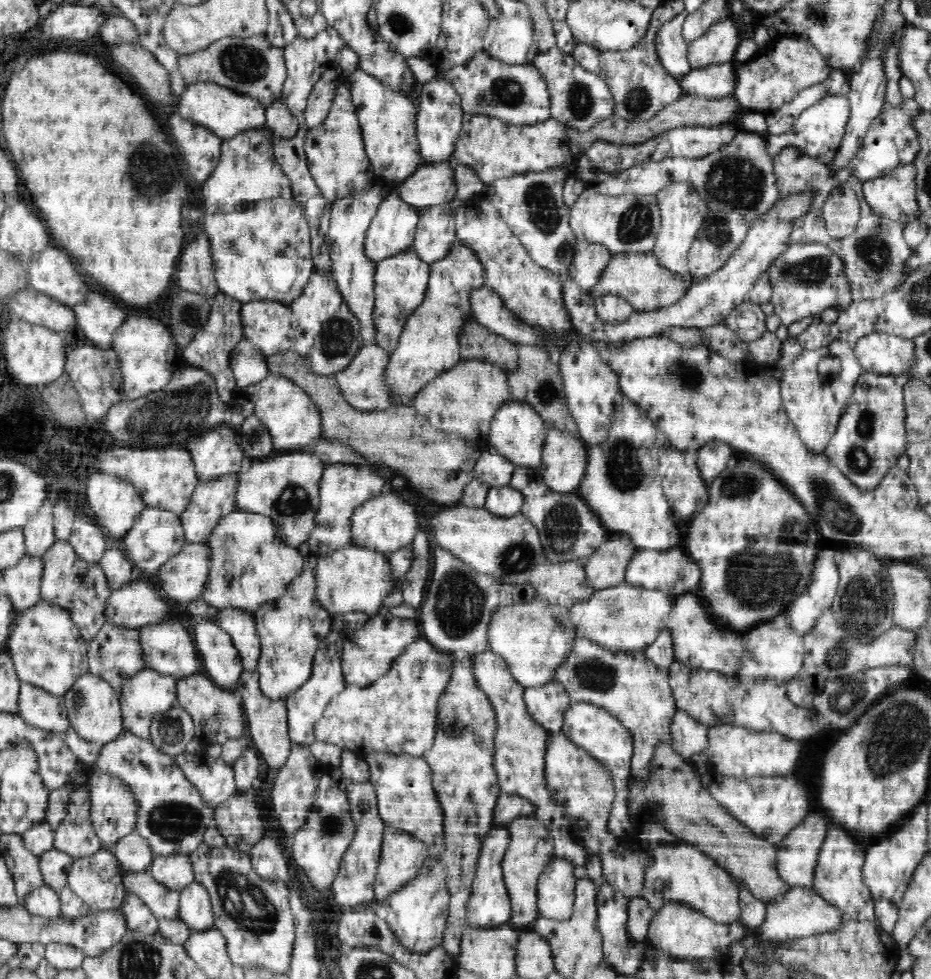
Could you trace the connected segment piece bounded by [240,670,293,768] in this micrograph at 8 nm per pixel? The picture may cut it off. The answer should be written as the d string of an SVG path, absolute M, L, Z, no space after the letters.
M257 670L244 672L242 682L246 684L246 688L240 688L240 694L242 694L242 700L244 700L244 708L246 708L245 716L248 732L254 740L256 748L260 750L262 758L266 760L266 764L270 768L280 768L288 760L293 746L288 729L285 700L271 700L261 692Z

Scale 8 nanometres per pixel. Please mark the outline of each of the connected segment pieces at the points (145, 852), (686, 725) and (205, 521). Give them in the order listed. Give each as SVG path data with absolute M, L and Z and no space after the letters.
M137 831L120 838L112 847L113 854L121 862L122 868L128 872L144 871L152 866L154 854L149 842Z
M678 709L672 721L672 748L687 761L694 754L707 752L709 726Z
M228 473L195 486L187 509L179 515L187 542L205 542L217 522L236 510L238 485L239 473Z

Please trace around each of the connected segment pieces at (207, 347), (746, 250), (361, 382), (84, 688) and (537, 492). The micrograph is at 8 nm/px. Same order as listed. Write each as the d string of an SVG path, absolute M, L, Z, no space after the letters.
M219 290L214 297L209 299L209 312L206 322L198 328L195 337L186 350L181 351L186 363L193 364L202 370L206 369L216 381L220 398L224 403L231 401L234 389L237 388L233 370L229 364L229 356L236 343L242 340L242 325L240 325L241 303L222 294Z
M806 190L790 191L782 195L782 198L775 202L775 205L764 214L755 216L755 219L749 223L749 229L747 230L745 239L740 243L740 247L735 251L731 258L724 264L724 267L716 270L715 273L710 274L703 281L692 284L690 290L685 294L683 299L676 301L672 306L667 306L663 309L650 310L647 312L634 311L626 320L622 322L612 323L605 322L597 316L596 299L591 296L591 291L578 286L569 276L564 277L562 280L562 298L564 301L564 307L568 310L568 317L573 324L575 331L587 336L587 338L593 338L593 340L607 340L607 342L621 342L629 341L632 339L656 337L664 335L666 330L687 329L688 327L696 327L696 329L705 329L714 324L723 322L725 318L736 308L736 306L749 301L748 292L750 288L754 286L756 278L767 272L774 262L787 250L787 244L790 234L794 232L794 226L792 226L792 220L798 218L798 216L804 216L808 210L810 210L810 204L812 204L813 196L806 193Z
M376 343L362 345L352 362L341 371L336 372L337 386L341 390L348 405L358 411L382 411L392 406L392 397L389 396L383 381L384 369L387 367L391 353Z
M90 672L80 676L65 694L65 706L71 729L84 741L105 745L120 737L123 730L120 696L104 679Z
M515 466L509 484L523 494L521 513L539 530L545 556L550 562L585 560L606 542L609 532L597 514L578 494L554 492L544 482L540 467Z

